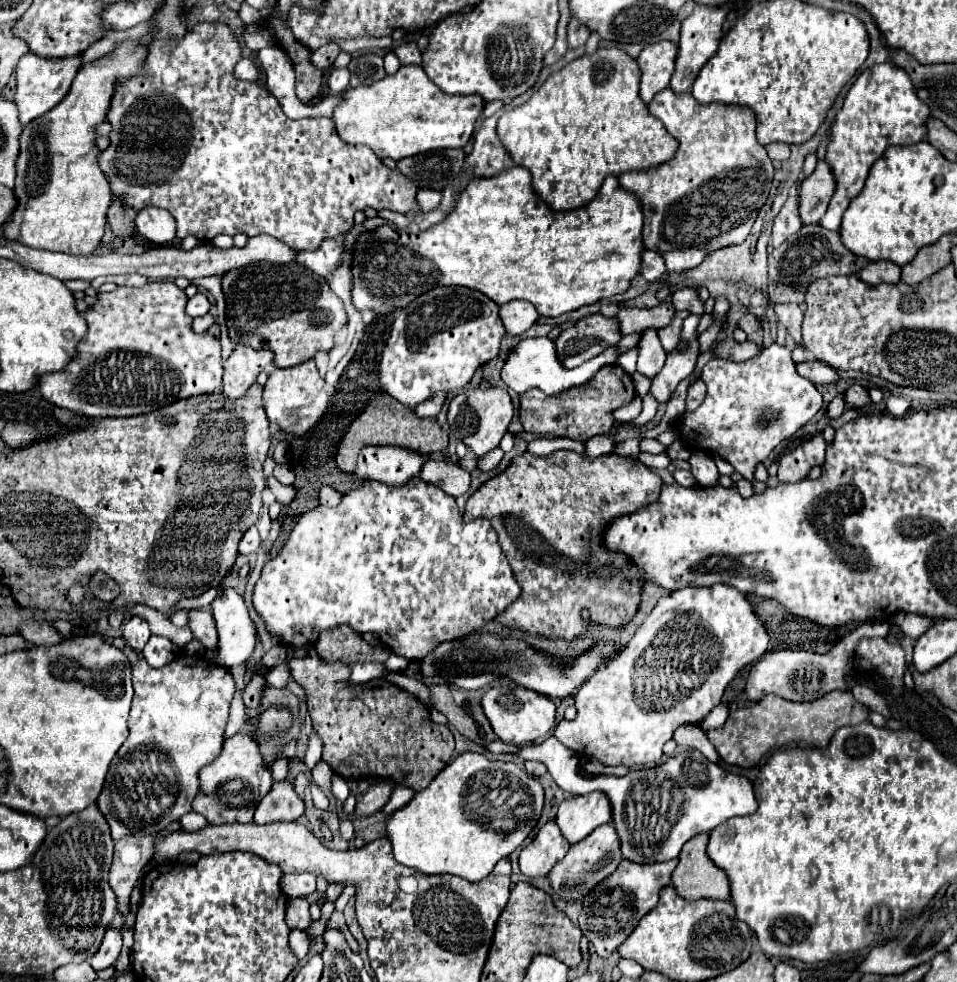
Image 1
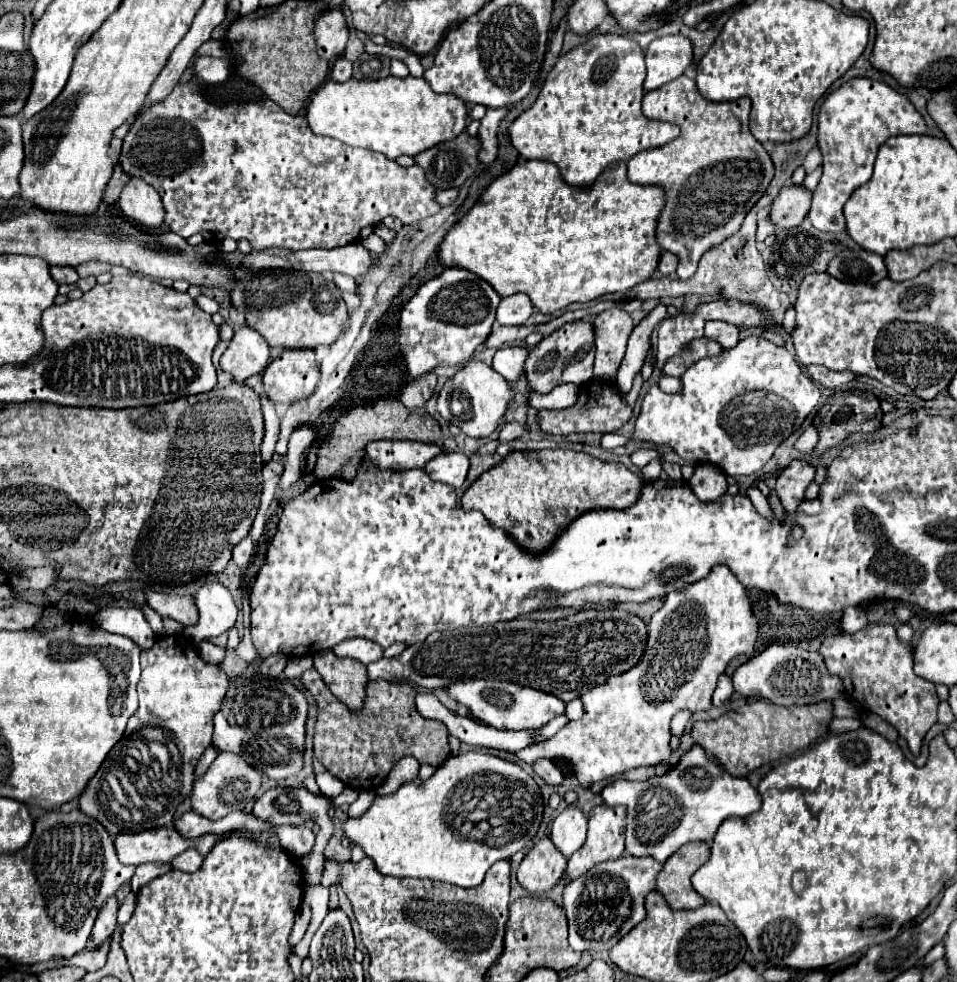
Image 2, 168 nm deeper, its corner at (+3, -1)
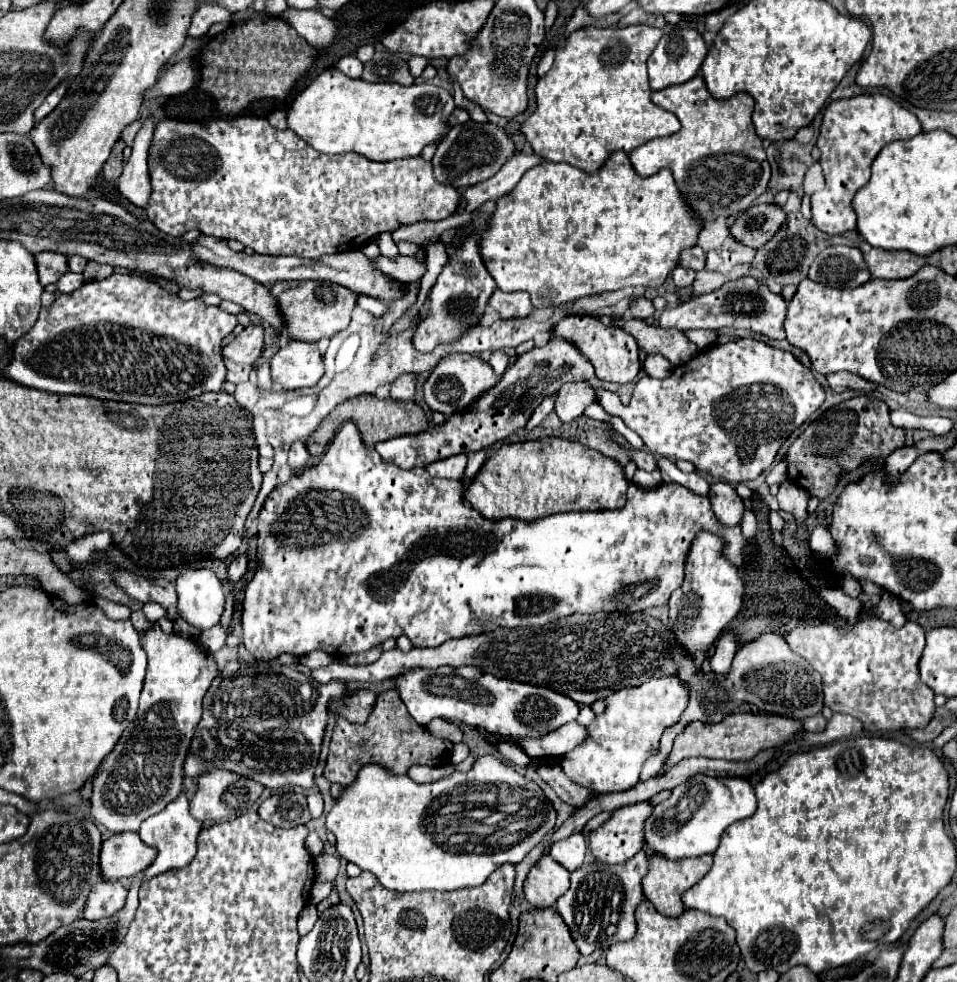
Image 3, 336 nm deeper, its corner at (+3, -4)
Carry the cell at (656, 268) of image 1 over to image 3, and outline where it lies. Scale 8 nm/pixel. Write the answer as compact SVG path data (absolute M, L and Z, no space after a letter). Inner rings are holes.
M693 246L689 250L683 250L677 266L683 266L683 268L689 268L689 270L699 272L699 270L705 268L705 252L699 246Z

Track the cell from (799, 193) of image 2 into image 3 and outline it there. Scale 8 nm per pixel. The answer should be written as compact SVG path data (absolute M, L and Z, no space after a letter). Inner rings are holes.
M759 204L741 212L729 228L729 234L743 246L761 248L773 238L785 220L787 214L783 208L775 204Z

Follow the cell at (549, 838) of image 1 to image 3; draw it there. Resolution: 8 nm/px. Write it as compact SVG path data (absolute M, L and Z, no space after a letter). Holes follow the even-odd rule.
M551 856L539 858L525 880L525 898L535 908L549 908L569 890L569 872Z

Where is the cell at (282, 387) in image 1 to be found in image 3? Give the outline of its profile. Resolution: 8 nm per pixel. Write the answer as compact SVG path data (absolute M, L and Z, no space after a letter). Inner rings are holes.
M289 340L271 358L271 376L283 390L315 386L323 376L323 358L317 344Z

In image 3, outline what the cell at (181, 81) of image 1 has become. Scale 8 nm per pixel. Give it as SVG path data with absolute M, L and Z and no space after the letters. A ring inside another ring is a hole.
M237 116L237 118L217 118L209 122L181 122L181 120L163 120L157 124L153 134L153 144L149 148L149 174L151 174L151 202L147 208L147 218L165 234L171 236L183 236L187 230L197 228L203 234L223 238L223 240L239 240L243 246L253 248L257 254L269 254L269 256L301 256L301 258L319 258L325 254L337 254L337 252L349 252L349 250L361 250L365 242L371 238L377 238L381 232L391 232L403 224L415 224L425 220L443 220L455 214L461 192L439 184L433 176L433 164L421 156L417 158L403 158L403 160L391 160L391 162L371 162L367 158L361 158L359 154L321 154L307 146L305 140L297 138L291 130L275 130L269 126L265 118L255 116Z

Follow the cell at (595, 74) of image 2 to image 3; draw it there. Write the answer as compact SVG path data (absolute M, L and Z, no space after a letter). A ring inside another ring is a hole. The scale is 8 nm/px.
M645 24L625 26L625 28L595 28L585 26L569 34L563 48L557 50L553 68L539 78L535 86L537 110L523 124L523 134L531 142L535 154L551 162L567 162L585 172L597 172L597 168L607 160L609 152L623 148L631 152L633 148L661 136L671 136L679 130L679 120L675 114L661 110L651 102L651 88L647 78L647 58L657 46L665 28L653 28Z

